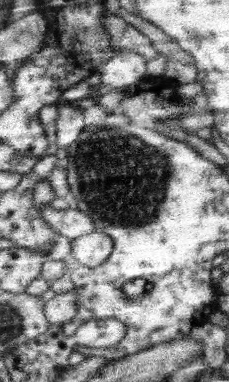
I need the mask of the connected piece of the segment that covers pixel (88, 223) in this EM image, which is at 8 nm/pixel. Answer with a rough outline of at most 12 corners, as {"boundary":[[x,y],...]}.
{"boundary":[[42,205],[50,226],[72,241],[98,230],[96,219],[76,205]]}

